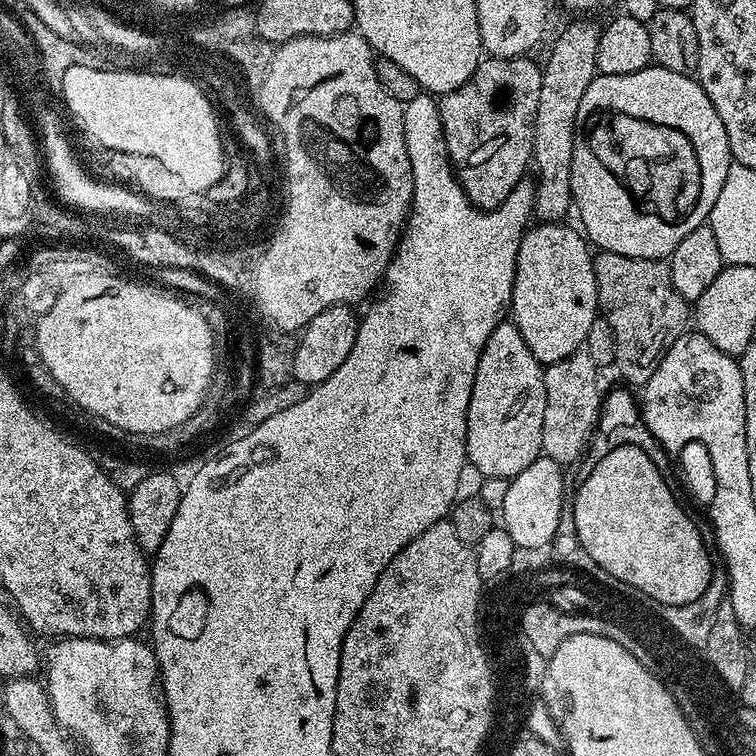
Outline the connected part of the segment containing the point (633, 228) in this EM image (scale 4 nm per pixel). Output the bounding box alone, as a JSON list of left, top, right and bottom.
[572,66,733,260]

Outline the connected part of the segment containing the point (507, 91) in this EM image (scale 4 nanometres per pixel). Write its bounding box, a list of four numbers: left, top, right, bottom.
[438,55,542,210]

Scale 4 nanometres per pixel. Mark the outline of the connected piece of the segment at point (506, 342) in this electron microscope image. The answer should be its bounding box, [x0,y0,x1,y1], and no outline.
[466,324,546,480]

